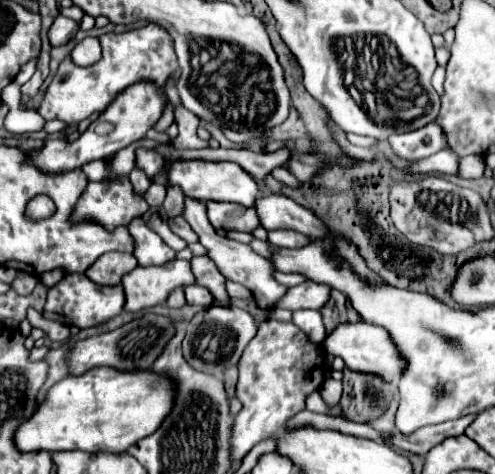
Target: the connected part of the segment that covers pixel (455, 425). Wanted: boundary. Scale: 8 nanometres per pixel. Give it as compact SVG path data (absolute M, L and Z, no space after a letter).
M468 415L468 417L460 417L454 421L440 423L440 425L428 425L424 429L418 429L412 435L402 435L396 431L390 443L402 451L410 451L414 455L426 455L434 445L442 443L444 439L462 435L472 419L474 419L474 415Z

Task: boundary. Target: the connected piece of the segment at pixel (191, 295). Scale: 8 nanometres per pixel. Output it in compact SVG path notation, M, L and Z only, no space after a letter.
M188 285L184 287L184 295L186 295L186 303L188 305L202 305L202 307L210 307L214 297L210 295L210 291L206 287L200 285Z

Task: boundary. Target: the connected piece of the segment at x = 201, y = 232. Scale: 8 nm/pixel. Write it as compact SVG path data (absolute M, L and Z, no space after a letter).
M186 199L184 219L186 219L186 221L190 223L190 227L196 231L198 241L206 247L208 257L216 263L218 271L220 271L226 279L236 281L236 283L248 287L248 289L252 291L252 295L254 295L254 299L256 299L256 303L258 303L260 309L270 311L272 305L286 293L286 287L274 281L274 277L272 277L274 265L272 265L268 259L264 259L262 255L254 253L250 245L238 243L238 241L228 239L228 237L220 237L220 235L214 231L214 227L210 225L210 221L208 221L208 217L206 217L206 213L204 213L204 203L202 203L202 201L188 201L188 199Z

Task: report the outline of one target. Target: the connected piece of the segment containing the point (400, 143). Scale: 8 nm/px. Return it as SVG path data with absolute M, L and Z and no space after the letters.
M428 123L422 129L416 129L410 133L392 135L388 141L394 153L404 161L424 159L448 147L444 139L444 131L440 129L438 123Z

